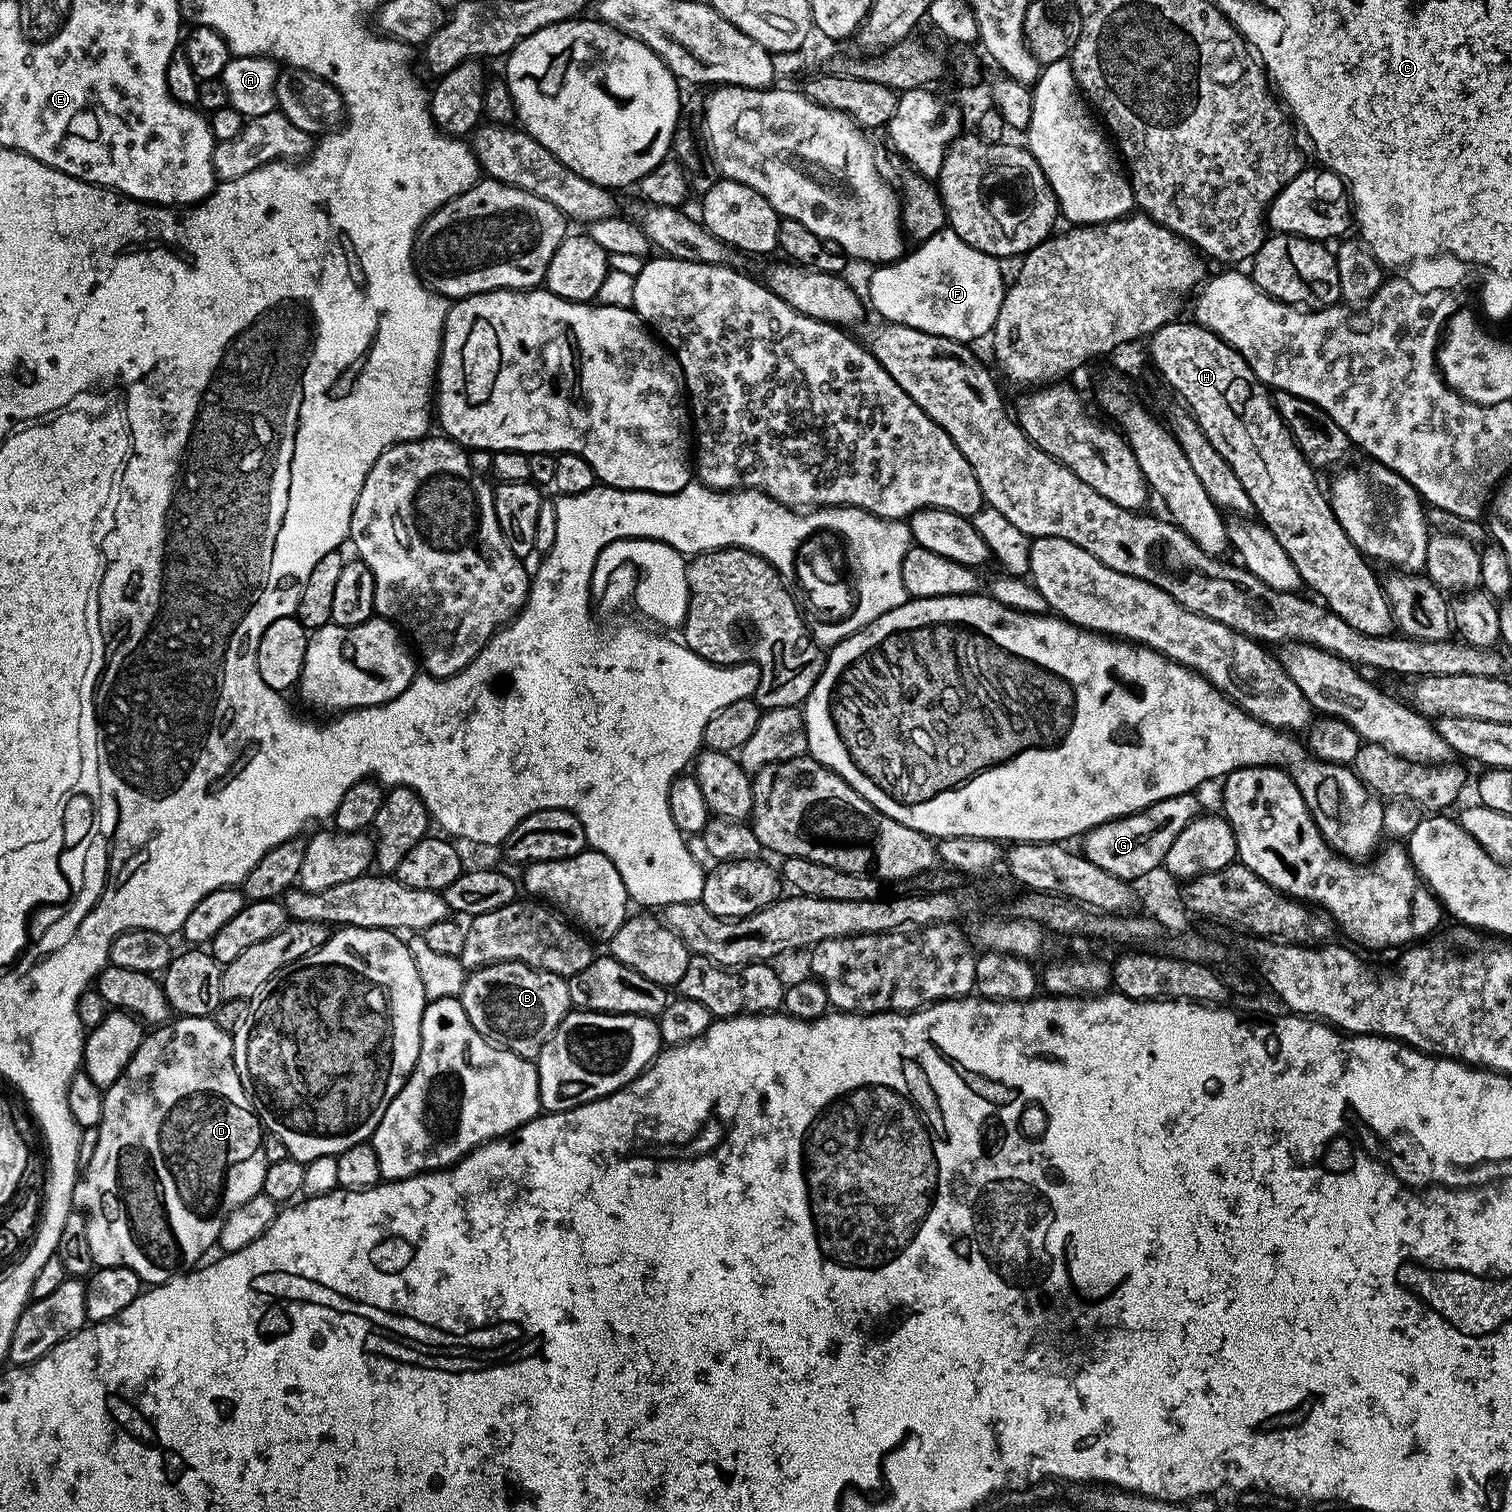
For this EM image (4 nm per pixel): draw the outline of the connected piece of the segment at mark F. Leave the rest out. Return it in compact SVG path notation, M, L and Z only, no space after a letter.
M947 226L921 241L915 248L917 249L914 252L909 251L897 261L877 265L870 270L872 272L866 288L868 296L865 290L869 307L873 307L887 323L910 326L911 329L922 330L923 333L934 334L935 337L950 337L954 341L967 344L974 343L974 340L982 336L987 337L996 325L1002 298L1007 292L1001 266L1003 263L984 251L974 250Z

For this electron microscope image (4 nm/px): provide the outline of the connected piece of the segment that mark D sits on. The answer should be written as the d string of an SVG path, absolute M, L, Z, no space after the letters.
M182 1016L169 1019L167 1022L153 1027L145 1035L138 1046L134 1058L126 1066L126 1070L104 1092L104 1105L99 1128L95 1129L96 1145L92 1148L92 1157L87 1157L82 1171L76 1181L76 1189L72 1191L72 1203L86 1218L86 1235L90 1237L90 1251L94 1253L94 1262L101 1268L129 1268L140 1276L145 1285L165 1284L181 1270L191 1270L205 1259L211 1248L219 1241L220 1231L226 1218L242 1202L250 1202L250 1198L261 1195L266 1170L269 1163L264 1155L265 1129L260 1117L252 1106L252 1100L246 1094L242 1082L238 1078L238 1070L234 1066L232 1053L232 1037L229 1032L217 1026L212 1018L203 1016Z

